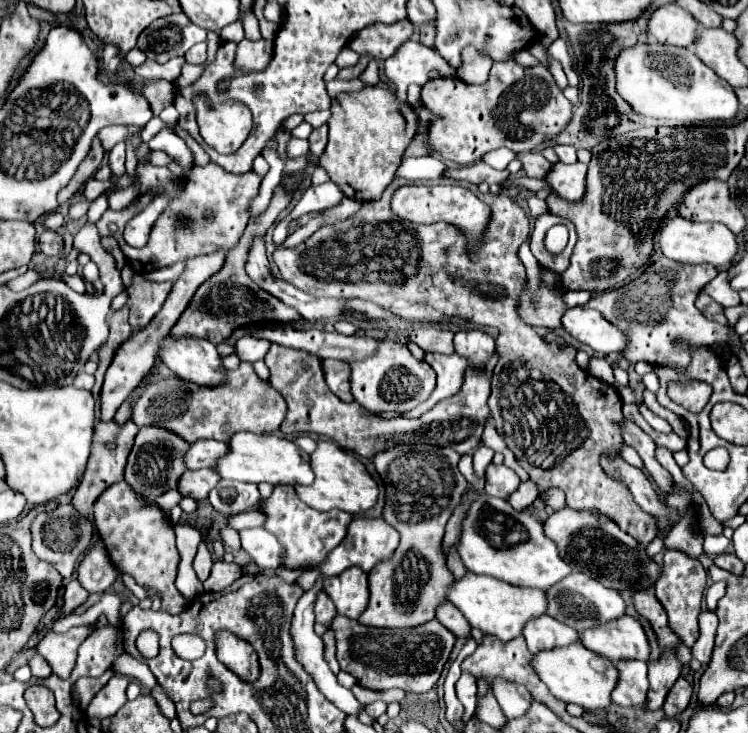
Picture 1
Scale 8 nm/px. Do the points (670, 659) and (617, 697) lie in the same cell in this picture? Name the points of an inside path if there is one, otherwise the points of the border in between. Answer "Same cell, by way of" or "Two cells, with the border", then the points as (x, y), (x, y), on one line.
Two cells, with the border (646, 709), (647, 692), (649, 689), (649, 681), (647, 678), (647, 674), (649, 671), (648, 664)

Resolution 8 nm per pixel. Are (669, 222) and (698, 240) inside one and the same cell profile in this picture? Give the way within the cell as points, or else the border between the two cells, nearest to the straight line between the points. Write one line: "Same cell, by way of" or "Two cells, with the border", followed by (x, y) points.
Same cell, by way of (691, 241)

